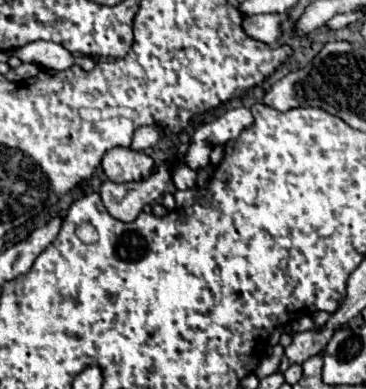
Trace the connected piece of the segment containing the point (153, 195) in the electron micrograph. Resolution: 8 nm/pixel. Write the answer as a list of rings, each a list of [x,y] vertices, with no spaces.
[[[162,164],[158,172],[142,182],[104,182],[100,186],[100,198],[110,216],[122,222],[134,222],[144,206],[154,204],[164,192],[172,190],[168,164]]]

